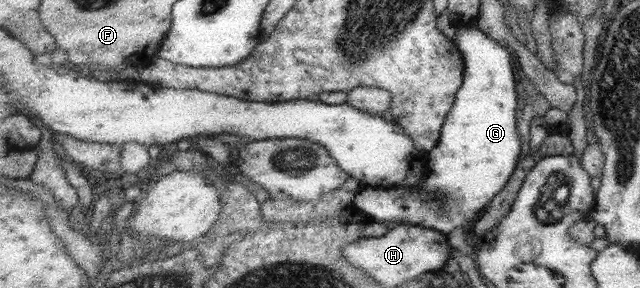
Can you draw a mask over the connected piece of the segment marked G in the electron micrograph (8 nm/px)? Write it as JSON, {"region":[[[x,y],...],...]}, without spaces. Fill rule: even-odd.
{"region":[[[476,22],[458,31],[455,44],[465,61],[464,85],[459,89],[455,106],[444,122],[439,144],[429,152],[427,176],[418,187],[370,188],[356,191],[353,204],[365,215],[388,226],[412,224],[444,232],[476,220],[500,191],[506,187],[521,162],[527,147],[518,133],[518,93],[514,81],[512,57],[506,47],[482,32]]]}

